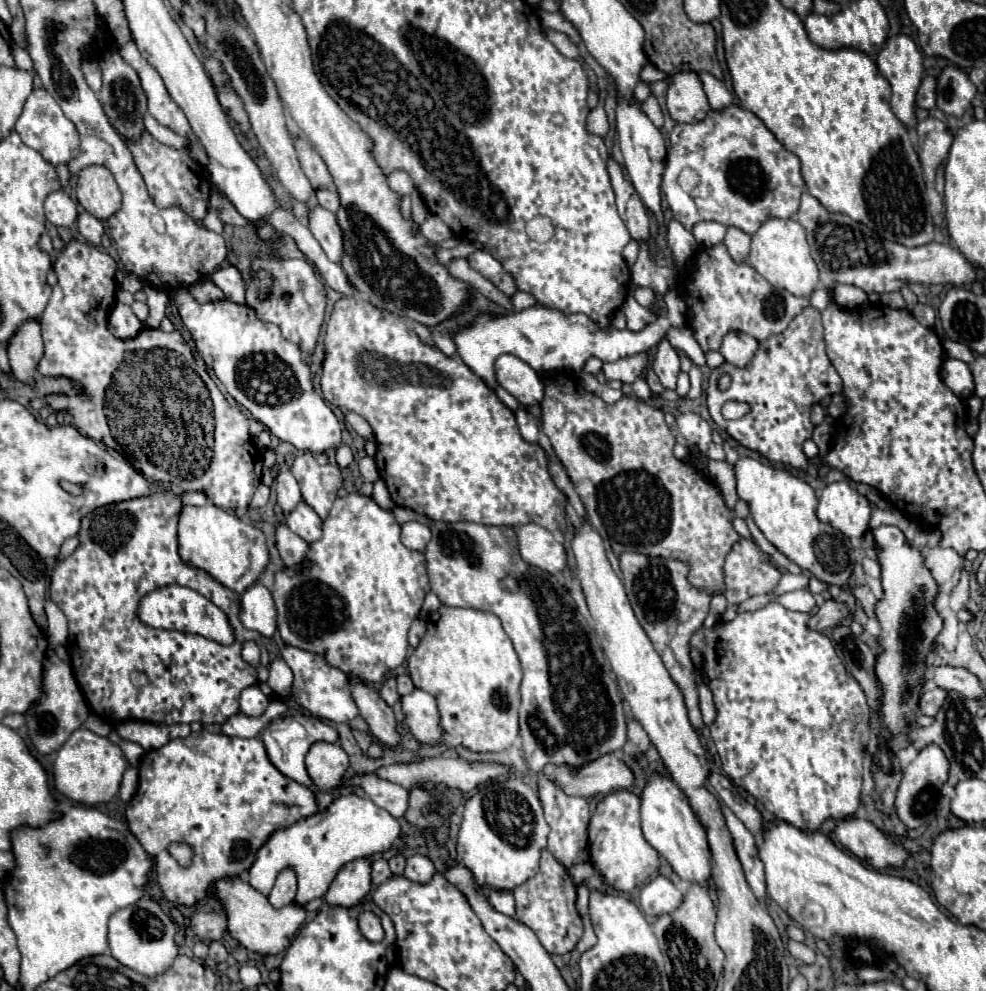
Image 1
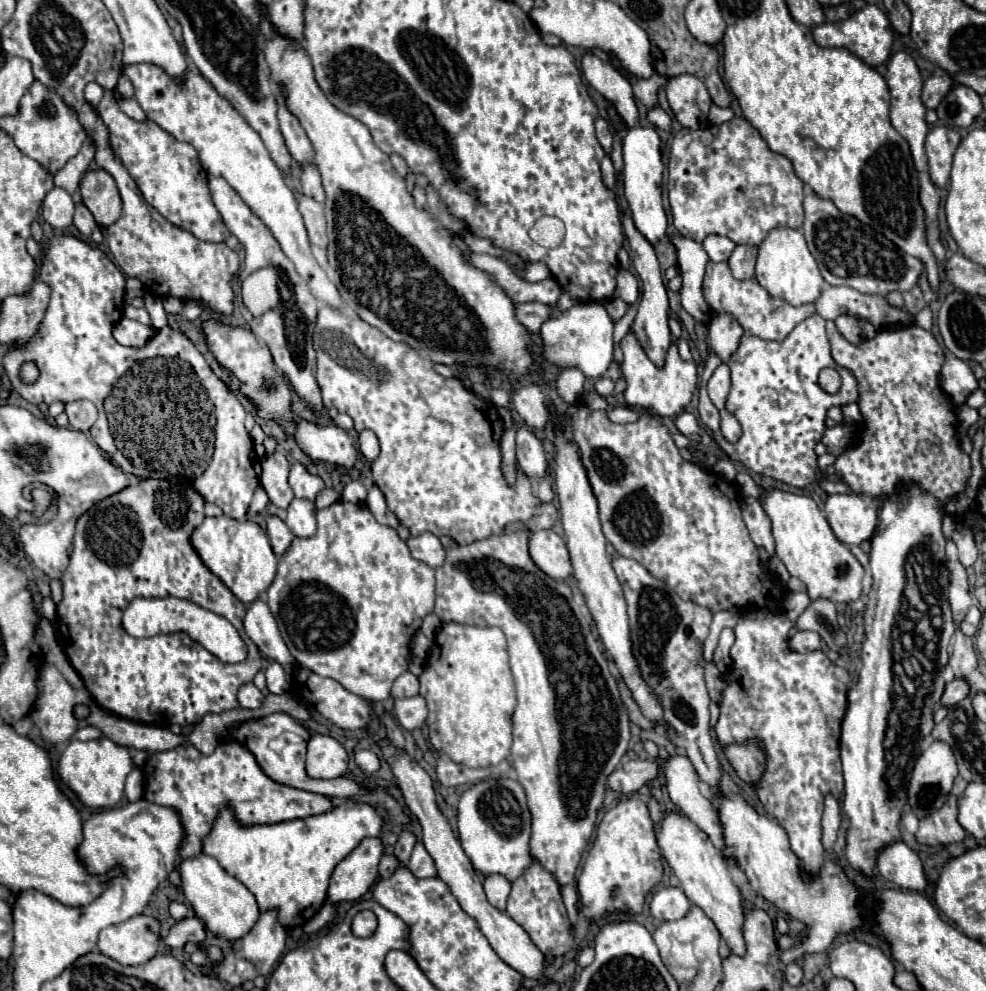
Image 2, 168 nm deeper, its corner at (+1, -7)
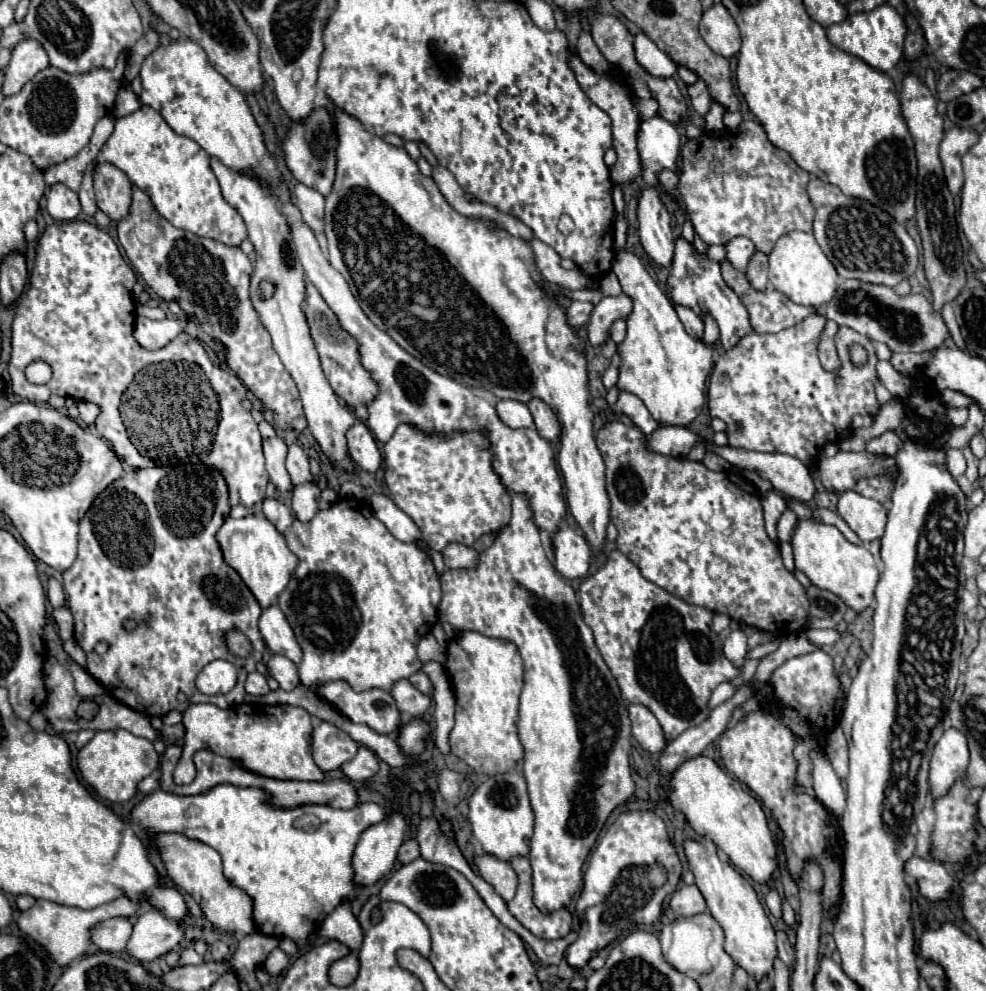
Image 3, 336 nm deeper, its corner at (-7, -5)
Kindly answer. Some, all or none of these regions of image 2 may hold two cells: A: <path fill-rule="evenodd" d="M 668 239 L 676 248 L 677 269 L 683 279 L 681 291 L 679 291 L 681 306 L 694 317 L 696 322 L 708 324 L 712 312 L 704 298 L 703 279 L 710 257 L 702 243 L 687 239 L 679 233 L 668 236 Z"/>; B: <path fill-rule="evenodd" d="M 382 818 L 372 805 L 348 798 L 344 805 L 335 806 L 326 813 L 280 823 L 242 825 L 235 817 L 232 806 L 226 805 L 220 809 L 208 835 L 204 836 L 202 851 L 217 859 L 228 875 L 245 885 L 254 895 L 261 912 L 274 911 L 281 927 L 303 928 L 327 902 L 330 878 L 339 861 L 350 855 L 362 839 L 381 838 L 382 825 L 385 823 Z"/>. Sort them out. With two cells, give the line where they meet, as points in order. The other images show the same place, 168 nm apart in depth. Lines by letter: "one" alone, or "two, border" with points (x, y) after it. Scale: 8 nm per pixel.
A: one
B: one

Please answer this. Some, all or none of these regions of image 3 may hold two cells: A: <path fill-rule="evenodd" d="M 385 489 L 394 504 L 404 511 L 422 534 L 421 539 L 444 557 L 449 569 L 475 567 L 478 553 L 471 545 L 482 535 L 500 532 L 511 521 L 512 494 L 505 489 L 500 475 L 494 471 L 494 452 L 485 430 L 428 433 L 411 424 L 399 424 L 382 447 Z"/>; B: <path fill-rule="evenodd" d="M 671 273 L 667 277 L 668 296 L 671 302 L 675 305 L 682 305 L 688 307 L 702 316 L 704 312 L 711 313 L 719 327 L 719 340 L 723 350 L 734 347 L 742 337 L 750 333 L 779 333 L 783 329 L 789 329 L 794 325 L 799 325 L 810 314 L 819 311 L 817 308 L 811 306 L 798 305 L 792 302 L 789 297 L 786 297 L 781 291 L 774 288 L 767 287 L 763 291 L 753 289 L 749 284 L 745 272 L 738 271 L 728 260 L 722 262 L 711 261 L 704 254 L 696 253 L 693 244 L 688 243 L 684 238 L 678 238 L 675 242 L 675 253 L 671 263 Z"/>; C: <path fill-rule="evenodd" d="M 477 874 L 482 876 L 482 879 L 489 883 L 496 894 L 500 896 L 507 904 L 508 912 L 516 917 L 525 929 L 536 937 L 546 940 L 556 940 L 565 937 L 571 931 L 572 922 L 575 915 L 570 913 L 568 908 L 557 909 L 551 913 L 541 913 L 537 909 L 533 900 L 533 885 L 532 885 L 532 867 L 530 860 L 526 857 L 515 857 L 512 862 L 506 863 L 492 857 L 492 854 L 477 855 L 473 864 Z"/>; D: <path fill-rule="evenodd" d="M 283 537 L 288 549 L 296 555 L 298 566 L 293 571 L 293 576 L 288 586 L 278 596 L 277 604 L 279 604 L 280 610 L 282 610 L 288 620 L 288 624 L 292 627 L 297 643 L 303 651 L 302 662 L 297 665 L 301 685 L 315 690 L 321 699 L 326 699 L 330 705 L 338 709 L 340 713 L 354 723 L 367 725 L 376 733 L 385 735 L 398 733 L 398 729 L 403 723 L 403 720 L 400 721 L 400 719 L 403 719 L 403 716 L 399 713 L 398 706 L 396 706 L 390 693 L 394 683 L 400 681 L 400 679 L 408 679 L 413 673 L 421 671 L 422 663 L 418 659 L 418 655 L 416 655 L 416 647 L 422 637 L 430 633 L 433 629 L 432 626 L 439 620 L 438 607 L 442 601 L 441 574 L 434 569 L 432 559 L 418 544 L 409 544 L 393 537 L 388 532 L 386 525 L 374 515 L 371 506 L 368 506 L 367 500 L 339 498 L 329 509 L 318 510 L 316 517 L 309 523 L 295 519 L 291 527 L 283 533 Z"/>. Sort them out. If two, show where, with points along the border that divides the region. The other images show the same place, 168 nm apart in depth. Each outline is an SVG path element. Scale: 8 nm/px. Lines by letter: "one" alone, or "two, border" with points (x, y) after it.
A: two, border (470, 546), (453, 541), (449, 542), (440, 551)
B: two, border (719, 262), (721, 277), (747, 310), (748, 320), (753, 331)
C: two, border (508, 864), (516, 873), (516, 890), (511, 899), (506, 903)
D: two, border (315, 689), (321, 682), (342, 679), (358, 691), (367, 688), (381, 688), (389, 693)

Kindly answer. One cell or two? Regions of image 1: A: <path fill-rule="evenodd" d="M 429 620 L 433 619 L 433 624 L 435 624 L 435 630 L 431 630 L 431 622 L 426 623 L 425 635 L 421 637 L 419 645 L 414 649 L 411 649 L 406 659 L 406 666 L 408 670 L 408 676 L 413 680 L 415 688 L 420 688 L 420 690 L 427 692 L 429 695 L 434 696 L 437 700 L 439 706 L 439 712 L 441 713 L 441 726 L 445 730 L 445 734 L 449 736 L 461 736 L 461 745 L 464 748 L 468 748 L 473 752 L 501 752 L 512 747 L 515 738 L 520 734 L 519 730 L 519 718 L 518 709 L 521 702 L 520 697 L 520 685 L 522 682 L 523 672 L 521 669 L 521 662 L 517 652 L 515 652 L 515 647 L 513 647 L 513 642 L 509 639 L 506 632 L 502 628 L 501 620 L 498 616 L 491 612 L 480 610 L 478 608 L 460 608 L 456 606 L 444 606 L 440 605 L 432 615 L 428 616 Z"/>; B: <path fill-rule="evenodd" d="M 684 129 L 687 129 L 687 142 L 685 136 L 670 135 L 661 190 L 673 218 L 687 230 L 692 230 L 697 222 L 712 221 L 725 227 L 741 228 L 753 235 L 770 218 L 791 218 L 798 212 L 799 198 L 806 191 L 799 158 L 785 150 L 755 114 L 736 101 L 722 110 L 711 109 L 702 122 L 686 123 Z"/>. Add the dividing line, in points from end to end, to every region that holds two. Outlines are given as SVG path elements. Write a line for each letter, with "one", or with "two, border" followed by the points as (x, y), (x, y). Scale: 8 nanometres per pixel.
A: one
B: one

